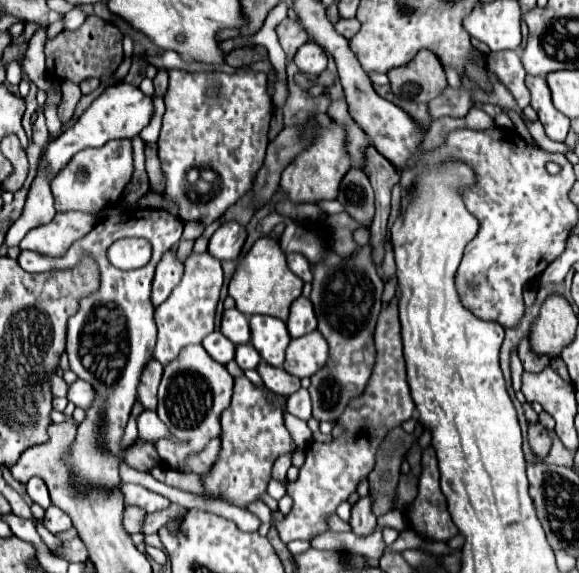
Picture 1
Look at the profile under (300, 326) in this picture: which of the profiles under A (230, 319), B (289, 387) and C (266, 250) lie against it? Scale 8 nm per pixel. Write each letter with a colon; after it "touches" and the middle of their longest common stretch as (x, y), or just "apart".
A: apart
B: apart
C: touches (290, 306)

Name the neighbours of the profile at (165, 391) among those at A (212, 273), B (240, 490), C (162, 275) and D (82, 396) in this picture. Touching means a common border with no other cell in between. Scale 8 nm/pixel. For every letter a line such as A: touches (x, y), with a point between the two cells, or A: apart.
A: touches (180, 350)
B: touches (226, 408)
C: apart
D: apart

